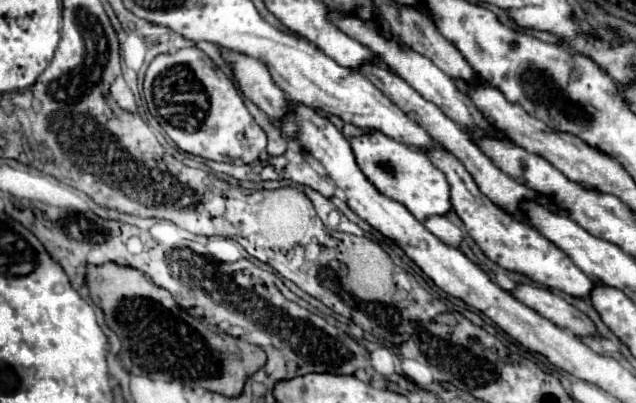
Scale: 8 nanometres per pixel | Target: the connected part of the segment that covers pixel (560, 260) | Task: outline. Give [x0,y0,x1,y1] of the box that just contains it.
[428,149,592,297]

